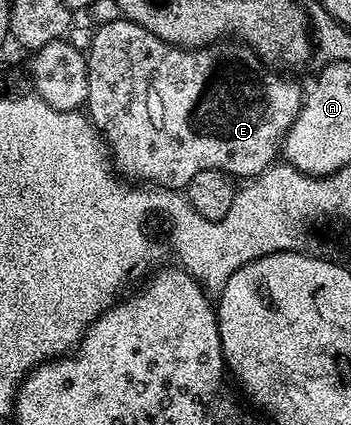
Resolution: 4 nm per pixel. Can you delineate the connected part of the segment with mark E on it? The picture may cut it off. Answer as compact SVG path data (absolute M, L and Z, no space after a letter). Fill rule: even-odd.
M115 16L111 22L106 22L90 38L90 47L85 47L86 67L88 68L88 96L84 107L94 129L101 135L101 139L106 143L106 148L110 152L115 171L123 179L133 180L138 184L153 184L162 187L163 190L185 191L186 185L192 180L192 176L197 176L199 172L209 170L219 170L229 174L235 180L254 180L262 175L271 166L275 165L282 149L282 141L286 138L288 128L296 120L296 116L302 107L304 97L303 87L298 87L290 78L285 78L285 73L271 68L263 62L249 46L237 40L223 40L221 42L211 42L209 46L199 46L197 48L183 48L174 46L171 42L160 40L148 28L136 24L132 20Z

